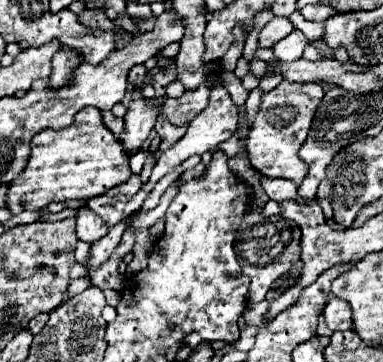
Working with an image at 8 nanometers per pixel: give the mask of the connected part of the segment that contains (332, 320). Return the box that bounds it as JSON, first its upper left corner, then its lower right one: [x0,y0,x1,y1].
[324,298,352,330]

